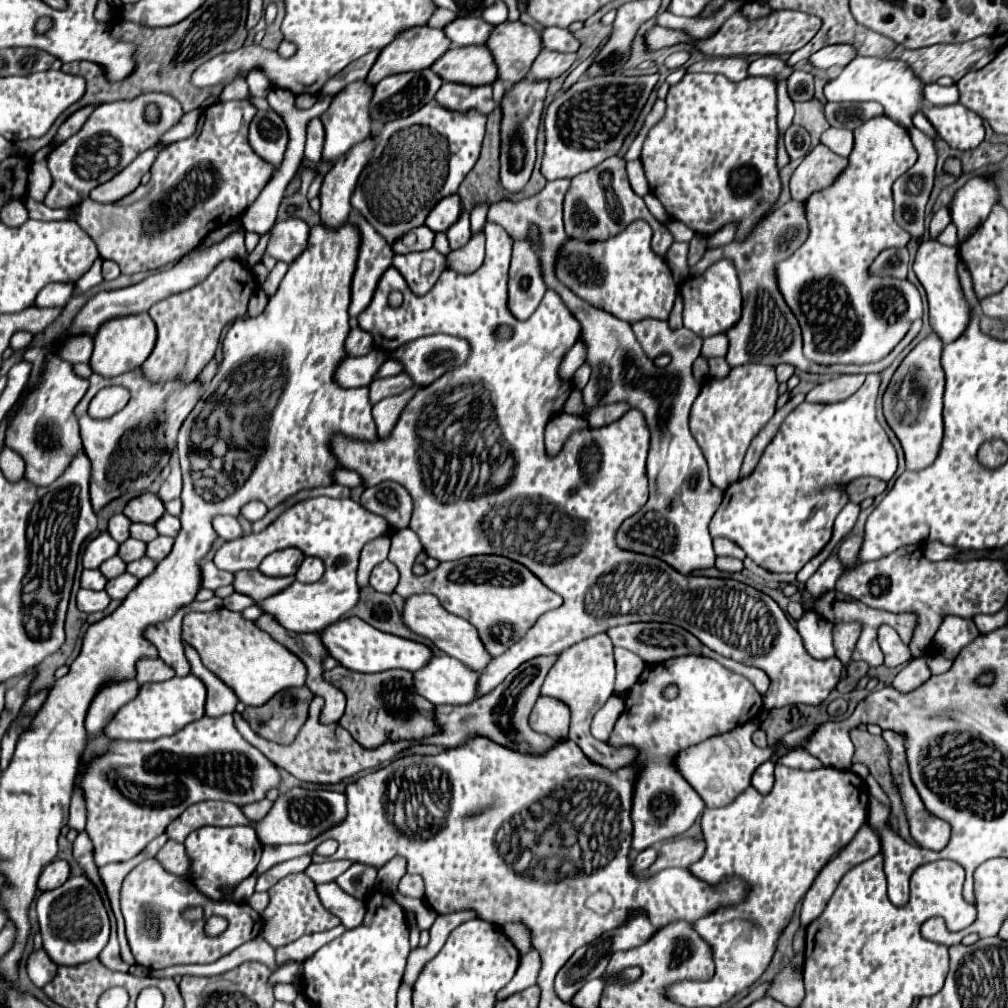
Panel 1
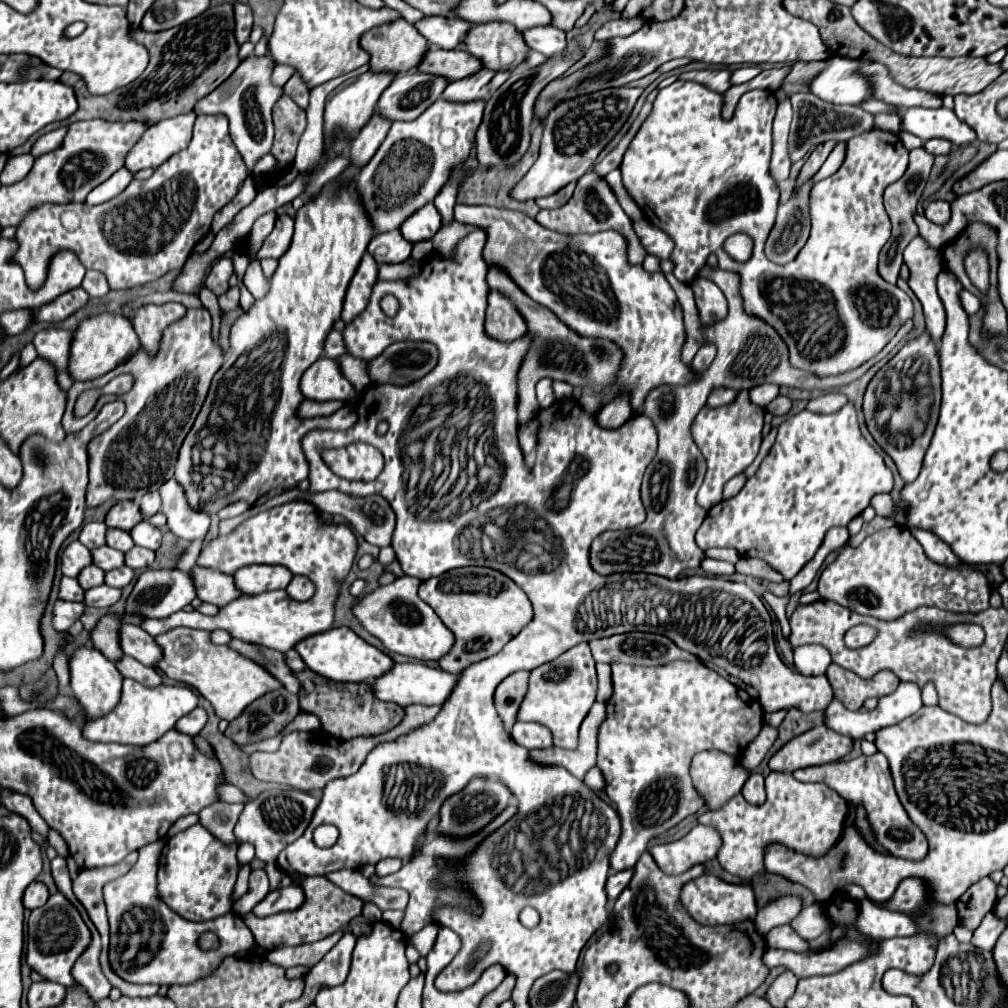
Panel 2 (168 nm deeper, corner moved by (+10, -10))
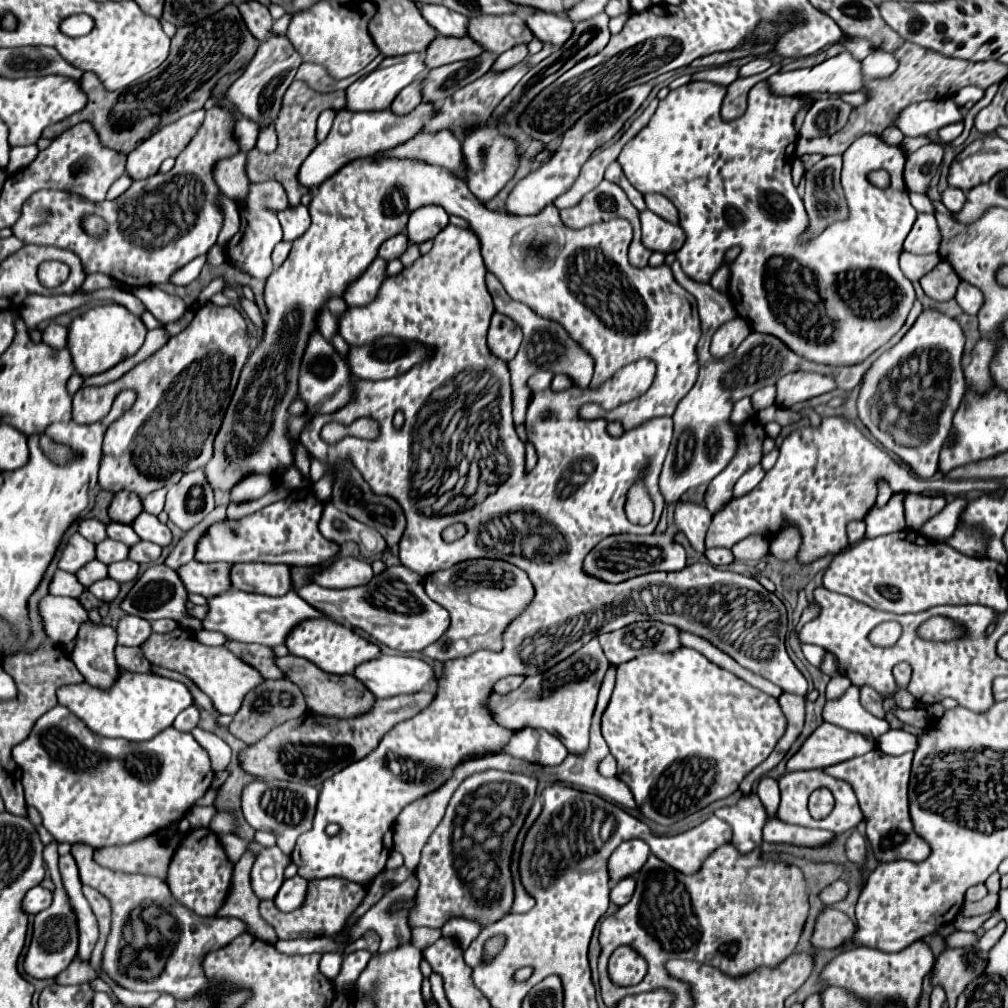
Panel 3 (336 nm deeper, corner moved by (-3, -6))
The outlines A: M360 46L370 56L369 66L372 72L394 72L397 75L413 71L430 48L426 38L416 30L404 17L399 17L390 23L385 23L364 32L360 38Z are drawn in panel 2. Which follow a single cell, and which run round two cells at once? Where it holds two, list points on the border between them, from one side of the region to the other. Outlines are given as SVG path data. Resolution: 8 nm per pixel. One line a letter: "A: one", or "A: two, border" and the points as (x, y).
A: one

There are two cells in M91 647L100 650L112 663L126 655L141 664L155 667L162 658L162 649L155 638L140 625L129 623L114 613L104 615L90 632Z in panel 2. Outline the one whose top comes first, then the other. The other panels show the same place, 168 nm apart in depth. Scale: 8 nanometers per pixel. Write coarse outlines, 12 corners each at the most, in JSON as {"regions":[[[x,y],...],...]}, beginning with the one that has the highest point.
{"regions":[[[107,613],[90,632],[90,646],[112,663],[123,656],[124,618]],[[121,624],[123,655],[155,667],[162,649],[140,625]]]}

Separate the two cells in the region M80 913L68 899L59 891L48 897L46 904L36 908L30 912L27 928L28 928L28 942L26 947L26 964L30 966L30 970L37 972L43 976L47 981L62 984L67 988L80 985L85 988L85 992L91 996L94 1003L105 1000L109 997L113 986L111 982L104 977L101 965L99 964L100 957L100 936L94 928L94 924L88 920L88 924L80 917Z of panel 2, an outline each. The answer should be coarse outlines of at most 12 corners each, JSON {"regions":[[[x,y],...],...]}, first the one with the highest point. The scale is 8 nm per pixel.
{"regions":[[[59,891],[30,912],[26,964],[47,981],[71,971],[91,944],[80,913]],[[88,920],[91,944],[71,971],[94,1003],[109,997],[113,986],[104,977],[100,936]]]}

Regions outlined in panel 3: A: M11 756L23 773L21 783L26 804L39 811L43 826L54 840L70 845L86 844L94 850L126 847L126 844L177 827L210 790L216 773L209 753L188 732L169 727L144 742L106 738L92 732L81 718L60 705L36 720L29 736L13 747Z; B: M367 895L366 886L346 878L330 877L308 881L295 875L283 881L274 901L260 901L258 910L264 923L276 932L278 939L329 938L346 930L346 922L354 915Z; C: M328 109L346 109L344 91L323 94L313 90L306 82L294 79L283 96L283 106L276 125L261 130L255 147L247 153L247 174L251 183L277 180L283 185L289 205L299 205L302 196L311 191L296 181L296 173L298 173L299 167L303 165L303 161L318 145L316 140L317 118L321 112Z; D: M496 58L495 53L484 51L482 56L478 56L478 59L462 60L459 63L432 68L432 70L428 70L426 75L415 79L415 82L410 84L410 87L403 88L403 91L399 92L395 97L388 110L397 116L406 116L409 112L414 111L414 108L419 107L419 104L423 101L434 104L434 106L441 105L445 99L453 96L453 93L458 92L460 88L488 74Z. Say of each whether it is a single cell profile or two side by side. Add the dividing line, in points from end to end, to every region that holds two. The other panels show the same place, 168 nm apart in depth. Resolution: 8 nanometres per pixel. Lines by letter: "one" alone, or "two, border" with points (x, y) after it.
A: one
B: two, border (309, 881), (304, 900), (291, 911), (282, 911), (274, 905), (274, 901)
C: two, border (275, 126), (277, 142), (274, 148), (270, 152), (262, 152), (254, 147)
D: two, border (424, 75), (419, 81), (419, 95), (424, 100)

